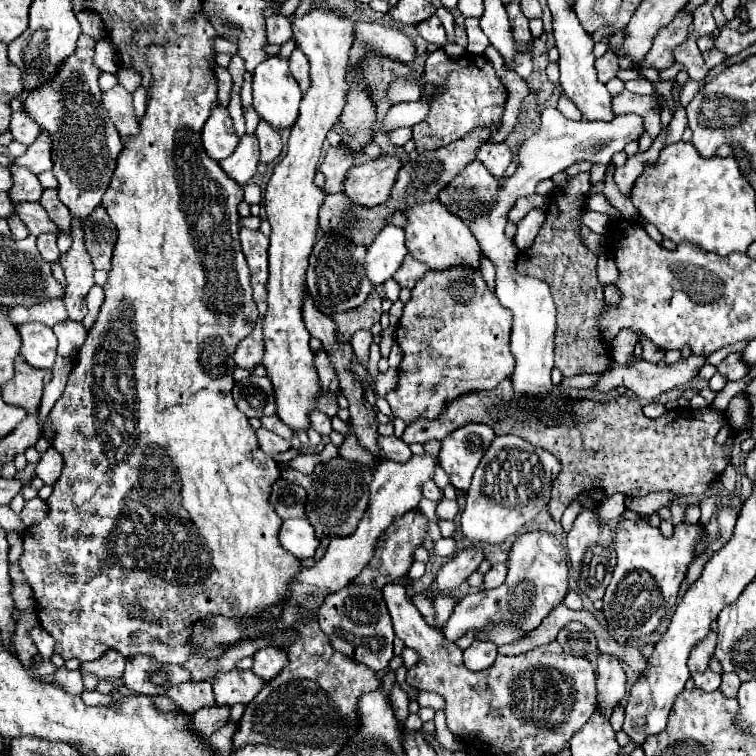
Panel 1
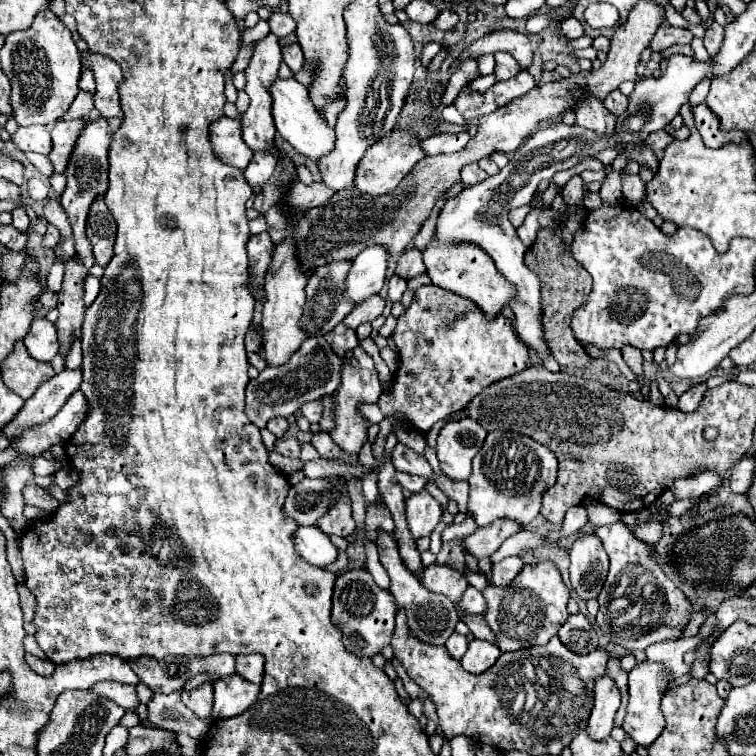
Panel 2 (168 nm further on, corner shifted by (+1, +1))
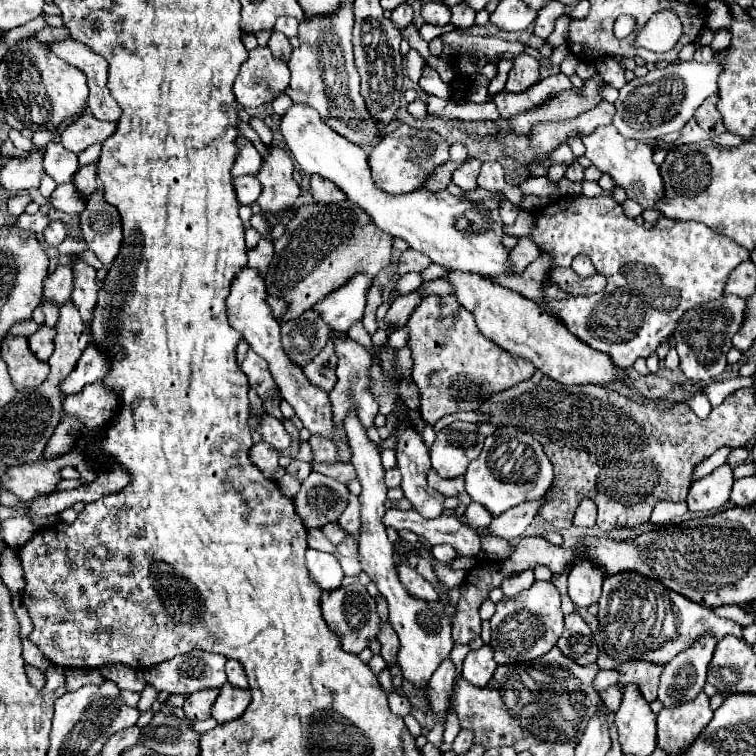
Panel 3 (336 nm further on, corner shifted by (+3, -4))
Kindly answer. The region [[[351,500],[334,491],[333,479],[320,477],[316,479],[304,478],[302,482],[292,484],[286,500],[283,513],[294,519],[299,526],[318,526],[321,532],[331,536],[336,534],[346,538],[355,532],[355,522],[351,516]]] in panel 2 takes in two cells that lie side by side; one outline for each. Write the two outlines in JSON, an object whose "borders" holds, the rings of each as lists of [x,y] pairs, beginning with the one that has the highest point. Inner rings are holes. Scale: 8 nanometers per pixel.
{"borders":[[[[304,478],[302,482],[292,484],[284,500],[283,513],[299,526],[316,526],[318,520],[336,504],[338,495],[334,491],[333,479]]],[[[339,494],[336,504],[332,505],[330,510],[318,520],[318,524],[316,525],[324,534],[328,534],[329,536],[336,534],[337,536],[346,538],[346,536],[355,532],[356,529],[356,523],[351,516],[351,506],[351,500]]]]}

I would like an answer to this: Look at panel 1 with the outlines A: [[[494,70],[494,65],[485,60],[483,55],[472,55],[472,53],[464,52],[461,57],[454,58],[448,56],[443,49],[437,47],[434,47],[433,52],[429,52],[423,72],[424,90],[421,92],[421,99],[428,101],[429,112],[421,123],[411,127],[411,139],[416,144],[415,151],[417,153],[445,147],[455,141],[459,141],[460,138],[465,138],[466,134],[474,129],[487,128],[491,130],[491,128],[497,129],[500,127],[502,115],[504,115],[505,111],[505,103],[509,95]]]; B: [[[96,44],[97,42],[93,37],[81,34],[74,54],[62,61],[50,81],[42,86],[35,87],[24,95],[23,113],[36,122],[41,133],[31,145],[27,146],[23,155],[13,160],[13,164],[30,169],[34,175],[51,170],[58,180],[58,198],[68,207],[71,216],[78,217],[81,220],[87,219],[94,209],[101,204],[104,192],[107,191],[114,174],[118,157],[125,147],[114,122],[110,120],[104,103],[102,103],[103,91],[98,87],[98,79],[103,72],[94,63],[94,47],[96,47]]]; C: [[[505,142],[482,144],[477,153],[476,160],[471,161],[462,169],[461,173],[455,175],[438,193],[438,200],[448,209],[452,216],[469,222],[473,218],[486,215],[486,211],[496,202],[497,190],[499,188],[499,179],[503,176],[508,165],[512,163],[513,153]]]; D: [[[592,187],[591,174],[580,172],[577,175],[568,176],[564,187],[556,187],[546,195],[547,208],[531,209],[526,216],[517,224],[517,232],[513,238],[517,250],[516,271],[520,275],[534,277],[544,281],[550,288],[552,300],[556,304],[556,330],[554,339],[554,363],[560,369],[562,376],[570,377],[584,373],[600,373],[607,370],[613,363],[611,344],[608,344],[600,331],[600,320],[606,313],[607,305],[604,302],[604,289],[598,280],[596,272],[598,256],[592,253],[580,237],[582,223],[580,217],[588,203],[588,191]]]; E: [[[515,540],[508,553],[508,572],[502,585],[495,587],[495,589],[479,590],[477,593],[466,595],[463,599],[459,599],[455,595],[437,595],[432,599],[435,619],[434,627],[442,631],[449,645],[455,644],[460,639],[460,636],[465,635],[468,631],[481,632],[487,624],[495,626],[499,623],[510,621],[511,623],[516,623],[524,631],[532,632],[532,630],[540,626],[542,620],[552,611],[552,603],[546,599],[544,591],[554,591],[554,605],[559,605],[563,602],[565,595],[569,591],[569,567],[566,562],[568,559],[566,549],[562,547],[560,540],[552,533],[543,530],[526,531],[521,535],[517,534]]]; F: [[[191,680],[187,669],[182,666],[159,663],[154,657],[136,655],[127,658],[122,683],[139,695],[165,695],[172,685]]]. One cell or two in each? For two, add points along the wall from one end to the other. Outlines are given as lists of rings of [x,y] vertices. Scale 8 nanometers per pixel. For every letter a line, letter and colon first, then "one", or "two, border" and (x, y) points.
A: one
B: two, border (41, 131), (43, 130), (47, 134), (50, 142), (51, 169)
C: two, border (476, 160), (479, 160), (498, 179)
D: two, border (546, 210), (545, 219), (537, 230), (530, 246), (519, 251)
E: two, border (460, 599), (454, 605), (441, 629)
F: one

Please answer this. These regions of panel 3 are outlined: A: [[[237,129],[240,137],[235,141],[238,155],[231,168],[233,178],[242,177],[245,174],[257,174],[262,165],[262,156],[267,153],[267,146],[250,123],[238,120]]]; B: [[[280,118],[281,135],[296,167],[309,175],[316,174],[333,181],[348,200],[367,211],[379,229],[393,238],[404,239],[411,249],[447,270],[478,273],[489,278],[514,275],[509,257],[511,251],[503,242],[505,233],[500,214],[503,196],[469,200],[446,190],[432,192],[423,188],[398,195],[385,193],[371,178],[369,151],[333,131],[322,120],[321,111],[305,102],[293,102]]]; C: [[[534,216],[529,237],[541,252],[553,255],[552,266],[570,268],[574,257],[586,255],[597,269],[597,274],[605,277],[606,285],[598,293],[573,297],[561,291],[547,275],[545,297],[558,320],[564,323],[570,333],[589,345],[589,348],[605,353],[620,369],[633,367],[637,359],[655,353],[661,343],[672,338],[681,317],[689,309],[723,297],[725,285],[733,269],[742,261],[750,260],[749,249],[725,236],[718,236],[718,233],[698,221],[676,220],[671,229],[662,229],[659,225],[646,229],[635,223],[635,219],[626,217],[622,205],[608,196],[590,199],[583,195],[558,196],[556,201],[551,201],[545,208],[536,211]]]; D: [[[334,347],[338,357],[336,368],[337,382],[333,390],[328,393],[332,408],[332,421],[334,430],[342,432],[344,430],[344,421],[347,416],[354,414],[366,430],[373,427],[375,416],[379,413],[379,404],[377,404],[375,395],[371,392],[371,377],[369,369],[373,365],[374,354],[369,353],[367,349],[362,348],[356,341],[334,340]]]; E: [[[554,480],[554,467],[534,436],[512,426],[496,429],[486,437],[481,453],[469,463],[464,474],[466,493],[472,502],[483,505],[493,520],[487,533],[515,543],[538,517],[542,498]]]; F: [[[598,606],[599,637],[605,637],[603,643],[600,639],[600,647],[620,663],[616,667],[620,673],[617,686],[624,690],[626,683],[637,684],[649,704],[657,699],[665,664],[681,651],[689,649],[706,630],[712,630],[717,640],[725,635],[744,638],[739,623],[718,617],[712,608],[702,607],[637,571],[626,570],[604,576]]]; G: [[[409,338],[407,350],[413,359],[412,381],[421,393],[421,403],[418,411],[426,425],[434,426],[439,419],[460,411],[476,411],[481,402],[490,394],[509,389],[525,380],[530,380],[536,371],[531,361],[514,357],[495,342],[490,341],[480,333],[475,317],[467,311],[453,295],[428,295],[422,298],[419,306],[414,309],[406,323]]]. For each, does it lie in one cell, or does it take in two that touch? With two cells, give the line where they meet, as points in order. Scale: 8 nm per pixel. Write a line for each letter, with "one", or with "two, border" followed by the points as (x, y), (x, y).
A: two, border (240, 136), (247, 138), (262, 155)
B: one
C: one
D: one
E: two, border (541, 500), (527, 500), (493, 517)
F: two, border (620, 664), (634, 659), (650, 660), (664, 664)
G: one

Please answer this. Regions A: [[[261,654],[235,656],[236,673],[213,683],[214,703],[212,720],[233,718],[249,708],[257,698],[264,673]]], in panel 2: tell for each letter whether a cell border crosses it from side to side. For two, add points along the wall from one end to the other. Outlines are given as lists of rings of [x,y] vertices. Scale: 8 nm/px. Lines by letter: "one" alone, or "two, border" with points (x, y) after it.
A: two, border (236, 673), (244, 679), (259, 685)

